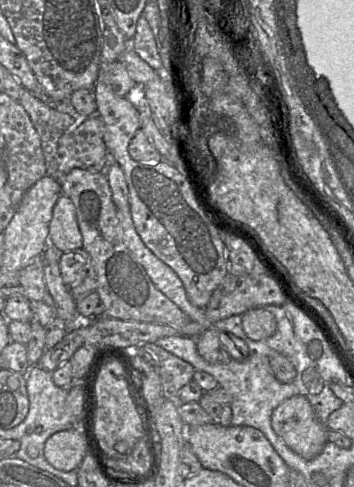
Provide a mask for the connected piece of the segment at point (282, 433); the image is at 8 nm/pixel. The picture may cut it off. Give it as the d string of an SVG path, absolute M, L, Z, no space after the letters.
M294 395L279 404L272 412L271 427L293 452L306 460L317 457L328 441L328 427L320 422L304 395Z

